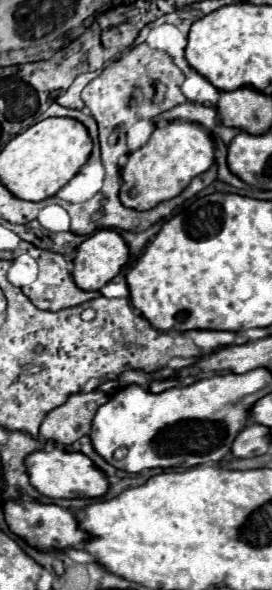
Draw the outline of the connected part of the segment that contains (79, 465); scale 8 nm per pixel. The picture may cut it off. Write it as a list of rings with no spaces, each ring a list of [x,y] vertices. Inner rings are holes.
[[[54,448],[50,452],[36,450],[24,458],[30,484],[48,498],[98,498],[108,490],[108,480],[102,470],[82,452],[66,452],[64,448]]]

